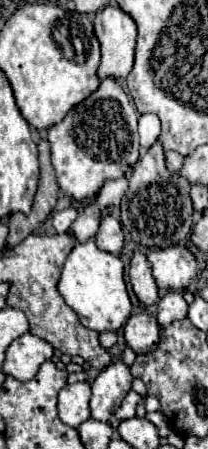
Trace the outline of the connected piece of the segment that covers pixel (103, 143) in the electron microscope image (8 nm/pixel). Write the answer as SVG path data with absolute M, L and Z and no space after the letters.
M107 77L85 101L75 105L61 123L49 127L47 141L51 145L51 163L57 171L59 191L73 201L83 201L95 197L105 181L131 177L131 167L139 159L137 119L139 111L123 87Z

